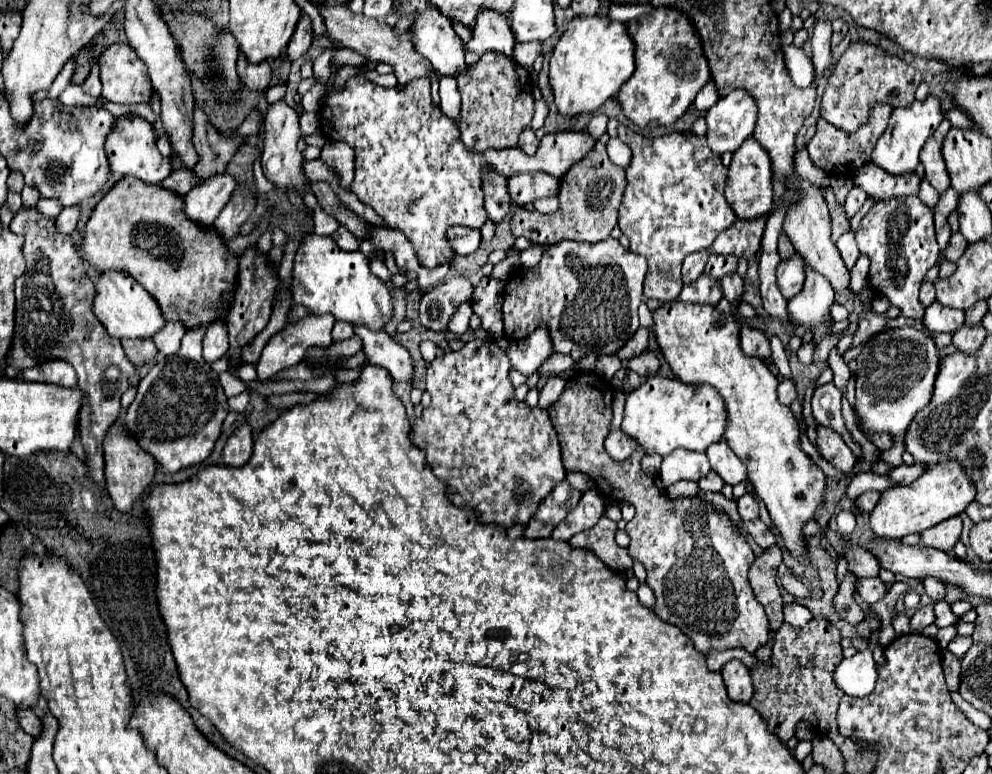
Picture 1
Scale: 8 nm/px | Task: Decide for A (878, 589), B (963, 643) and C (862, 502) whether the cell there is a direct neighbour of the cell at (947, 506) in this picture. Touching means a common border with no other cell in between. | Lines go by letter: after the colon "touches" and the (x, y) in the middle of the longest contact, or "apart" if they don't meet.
A: apart
B: apart
C: touches (877, 502)

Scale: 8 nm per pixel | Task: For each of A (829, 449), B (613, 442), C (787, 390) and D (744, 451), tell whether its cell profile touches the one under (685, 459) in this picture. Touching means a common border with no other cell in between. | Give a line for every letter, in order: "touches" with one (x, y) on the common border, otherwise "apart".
A: apart
B: apart
C: apart
D: apart

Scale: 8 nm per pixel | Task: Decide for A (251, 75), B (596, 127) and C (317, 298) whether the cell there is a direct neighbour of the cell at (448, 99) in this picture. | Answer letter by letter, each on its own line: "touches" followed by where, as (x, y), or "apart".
A: apart
B: apart
C: apart

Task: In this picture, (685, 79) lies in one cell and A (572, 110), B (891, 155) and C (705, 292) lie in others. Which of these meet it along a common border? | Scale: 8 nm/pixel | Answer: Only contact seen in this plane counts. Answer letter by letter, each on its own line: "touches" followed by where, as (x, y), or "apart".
A: touches (633, 58)
B: apart
C: apart

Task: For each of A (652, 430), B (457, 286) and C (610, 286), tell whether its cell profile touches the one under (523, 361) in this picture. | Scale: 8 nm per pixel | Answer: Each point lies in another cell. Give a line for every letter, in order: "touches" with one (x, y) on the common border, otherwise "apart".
A: apart
B: apart
C: touches (533, 331)

